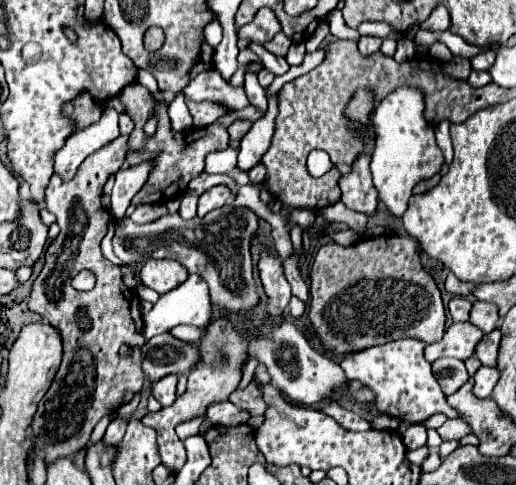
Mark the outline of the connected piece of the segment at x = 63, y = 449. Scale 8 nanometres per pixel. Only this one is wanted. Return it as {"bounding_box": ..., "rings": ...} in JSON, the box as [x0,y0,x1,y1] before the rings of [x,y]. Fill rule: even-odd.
{"bounding_box":[28,138,144,464],"rings":[[[116,138],[112,144],[106,144],[104,148],[92,152],[78,168],[76,176],[70,182],[64,182],[59,176],[52,176],[48,190],[46,190],[46,208],[56,216],[56,222],[60,226],[60,234],[56,240],[50,242],[46,248],[46,264],[38,278],[32,284],[28,308],[44,316],[52,326],[56,326],[62,334],[64,342],[64,358],[62,364],[54,376],[54,382],[46,396],[40,400],[36,416],[32,418],[32,430],[34,430],[34,448],[36,452],[44,454],[44,464],[50,464],[52,460],[60,460],[60,456],[72,456],[82,446],[88,444],[90,434],[100,418],[104,418],[108,412],[116,410],[122,402],[122,396],[126,392],[140,392],[144,384],[144,374],[140,364],[134,364],[130,358],[120,358],[118,348],[122,344],[130,346],[142,346],[142,314],[140,314],[140,302],[136,300],[136,294],[124,286],[122,272],[118,266],[114,266],[110,260],[106,260],[100,252],[100,242],[106,234],[108,226],[108,212],[100,204],[102,186],[106,184],[108,176],[112,172],[118,172],[124,164],[126,156],[126,142],[128,138]],[[88,268],[96,274],[96,286],[90,292],[78,292],[72,288],[72,278],[82,270]]]}

